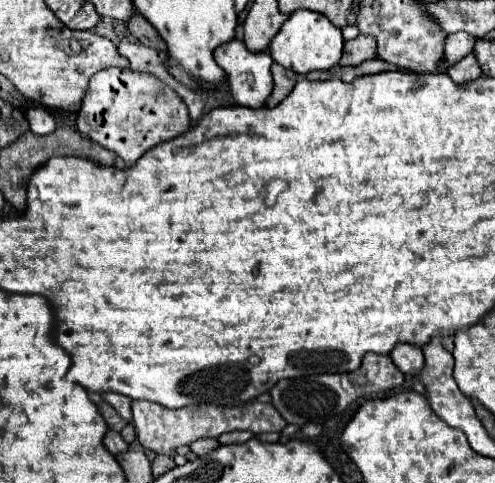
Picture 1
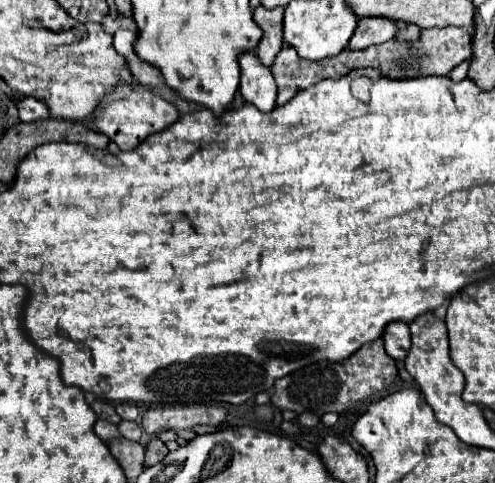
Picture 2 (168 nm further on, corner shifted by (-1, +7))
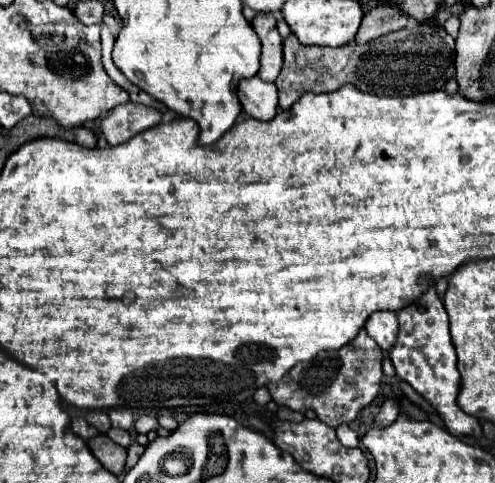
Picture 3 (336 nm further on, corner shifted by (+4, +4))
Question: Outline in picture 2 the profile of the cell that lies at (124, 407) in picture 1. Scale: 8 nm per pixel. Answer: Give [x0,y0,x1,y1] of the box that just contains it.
[115,401,139,421]

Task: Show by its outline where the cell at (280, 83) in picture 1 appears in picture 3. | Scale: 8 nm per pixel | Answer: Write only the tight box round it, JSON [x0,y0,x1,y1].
[276,24,454,110]

